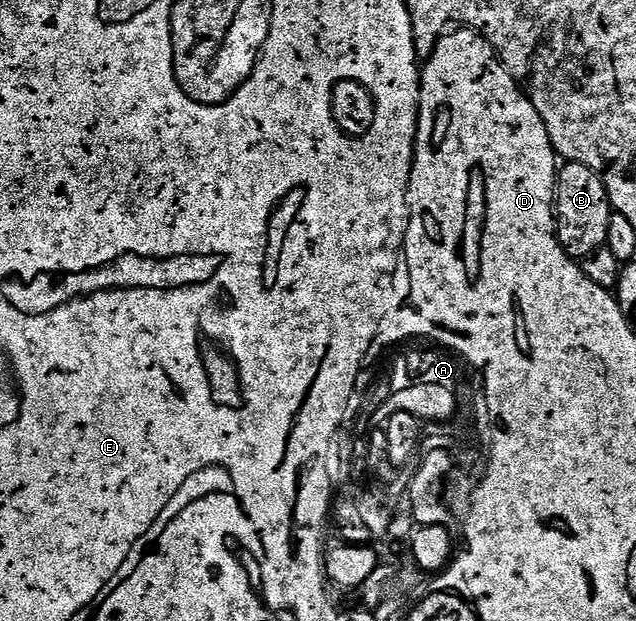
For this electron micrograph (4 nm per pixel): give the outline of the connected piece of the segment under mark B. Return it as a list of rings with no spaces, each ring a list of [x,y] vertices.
[[[566,163],[558,171],[555,219],[560,246],[569,257],[579,262],[606,245],[612,213],[612,204],[606,194],[605,183],[598,173],[593,173],[582,164],[571,163]]]

